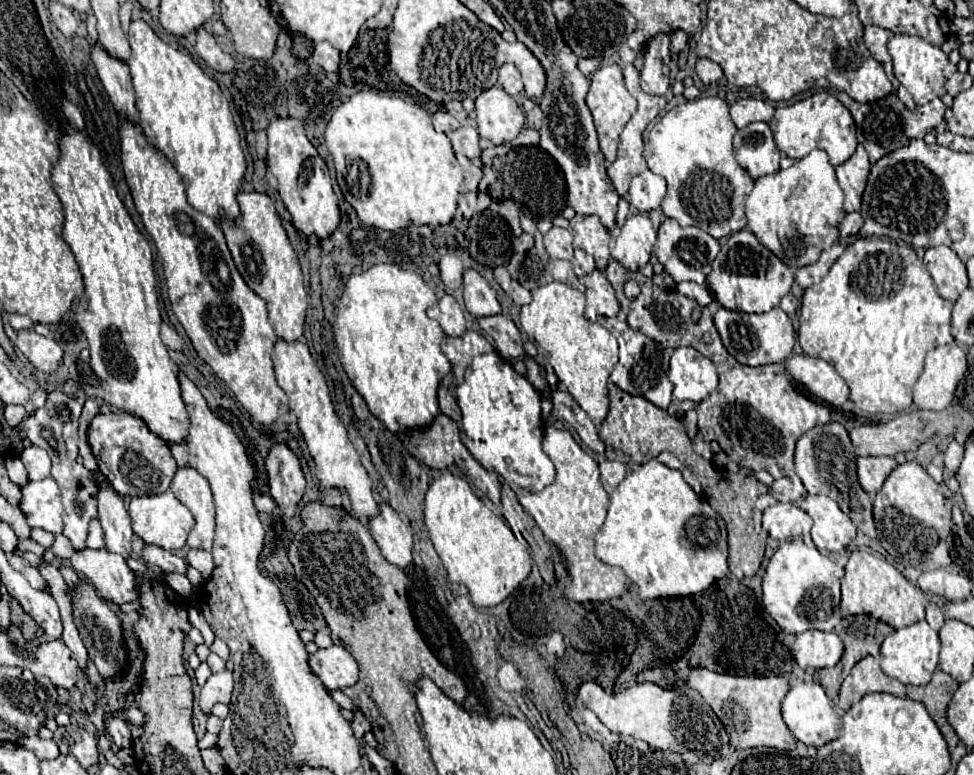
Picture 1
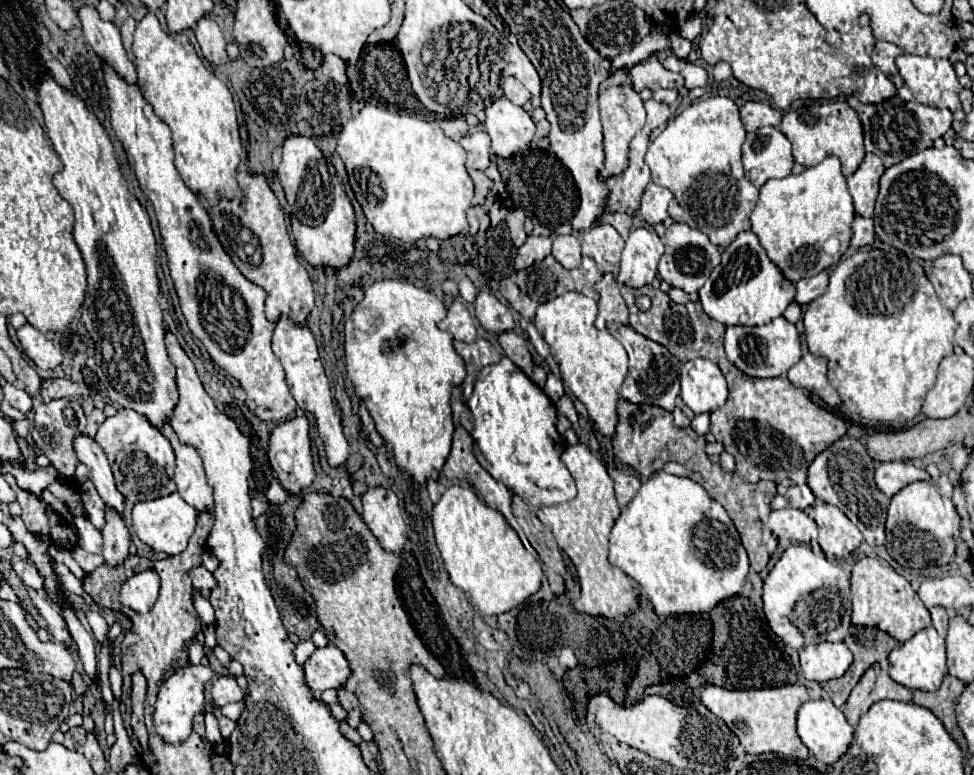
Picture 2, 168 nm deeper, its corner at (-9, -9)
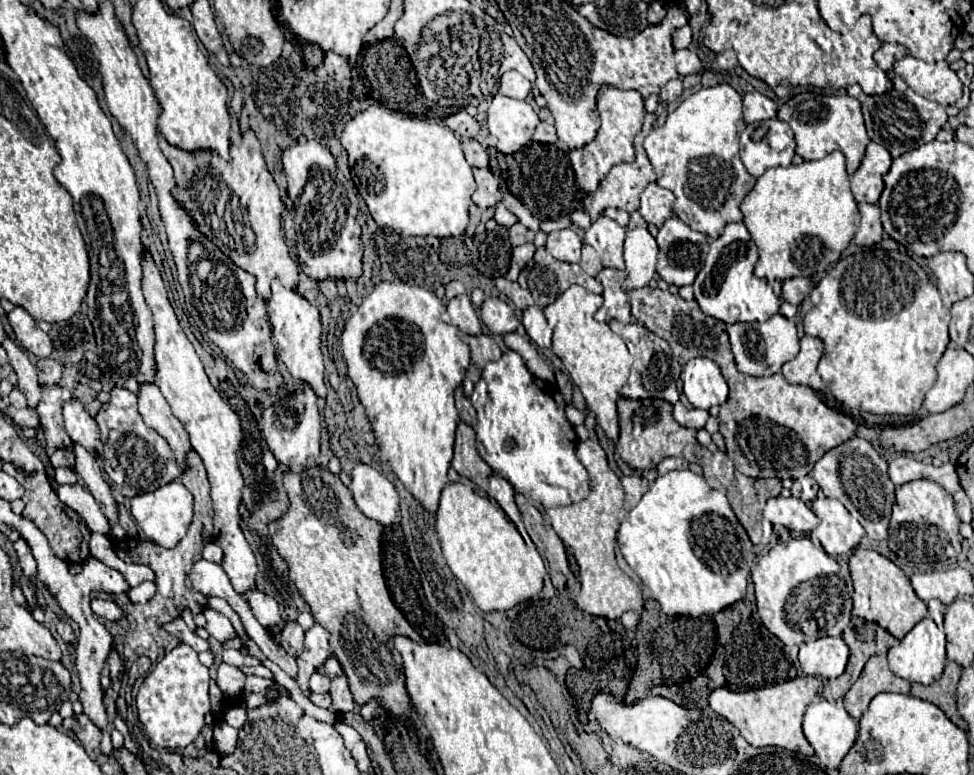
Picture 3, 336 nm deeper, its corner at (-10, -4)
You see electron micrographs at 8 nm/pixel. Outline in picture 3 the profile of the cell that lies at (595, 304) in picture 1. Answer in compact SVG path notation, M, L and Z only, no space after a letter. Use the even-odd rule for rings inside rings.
M603 269L599 273L599 281L603 285L603 305L597 311L597 321L611 321L617 319L621 323L633 323L631 309L629 309L629 295L621 289L621 277L623 271L617 269Z

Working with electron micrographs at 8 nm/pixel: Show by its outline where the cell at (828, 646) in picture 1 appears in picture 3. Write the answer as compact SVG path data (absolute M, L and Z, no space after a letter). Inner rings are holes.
M821 637L799 647L799 663L803 673L835 679L845 671L849 659L849 647L841 637Z

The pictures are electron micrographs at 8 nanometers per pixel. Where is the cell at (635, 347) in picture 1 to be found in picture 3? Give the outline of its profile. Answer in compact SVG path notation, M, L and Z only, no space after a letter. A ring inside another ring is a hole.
M637 323L635 325L627 325L625 331L621 331L621 335L627 341L627 347L629 347L631 355L635 357L629 381L621 389L621 397L625 397L625 399L657 397L657 399L665 399L665 401L675 405L679 401L677 379L681 375L681 365L673 359L669 343L665 339L653 335L649 329L645 329L643 325L637 325Z

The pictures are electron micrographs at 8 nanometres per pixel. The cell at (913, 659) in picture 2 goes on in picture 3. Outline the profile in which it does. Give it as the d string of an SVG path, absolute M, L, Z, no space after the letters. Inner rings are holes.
M925 617L921 619L901 641L899 645L891 647L889 649L889 669L907 679L907 681L915 681L915 683L921 683L921 685L931 685L935 683L943 669L947 665L947 655L945 655L945 633L933 623L933 619Z

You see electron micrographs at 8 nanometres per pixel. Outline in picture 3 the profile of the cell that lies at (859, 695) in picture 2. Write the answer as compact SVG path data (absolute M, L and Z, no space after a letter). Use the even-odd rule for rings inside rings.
M873 655L865 663L865 667L861 671L861 677L847 691L844 698L844 707L856 721L859 721L865 709L867 709L869 701L875 695L879 695L883 691L909 693L909 689L911 689L909 681L891 673L891 669L887 667L885 655Z

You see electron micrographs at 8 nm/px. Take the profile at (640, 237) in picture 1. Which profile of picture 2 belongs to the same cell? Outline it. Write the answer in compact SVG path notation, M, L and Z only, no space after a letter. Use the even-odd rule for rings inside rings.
M636 228L630 232L622 250L618 280L640 288L650 284L658 272L658 260L664 254L664 244L652 228Z

